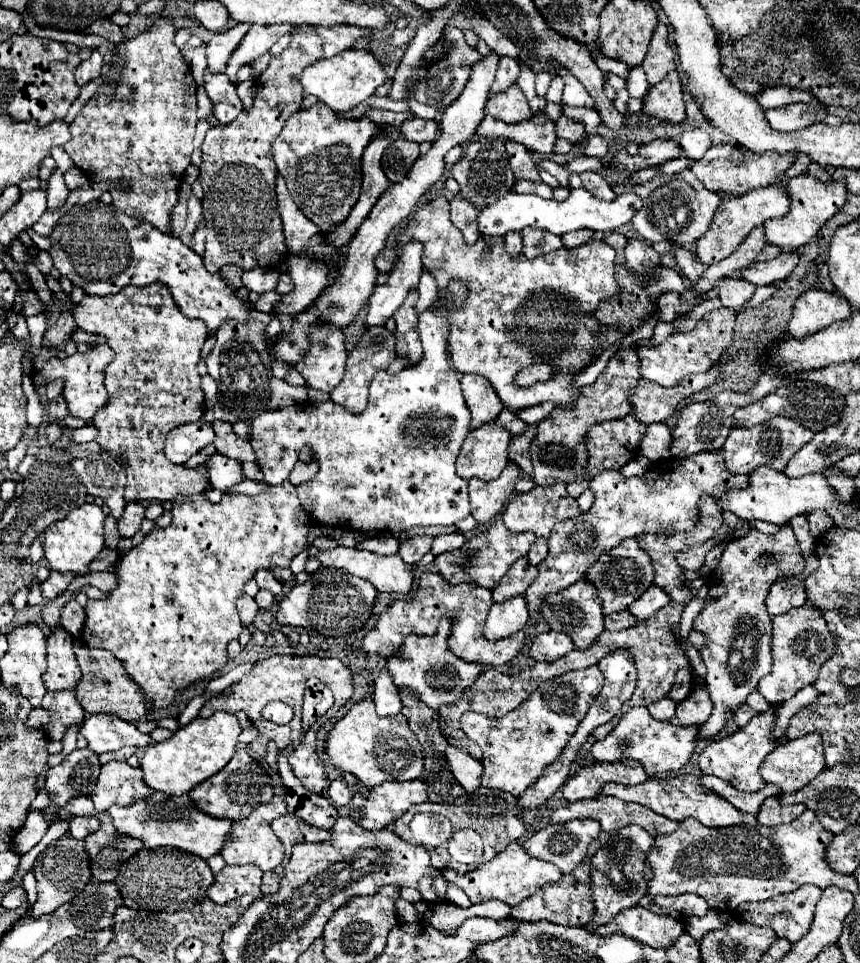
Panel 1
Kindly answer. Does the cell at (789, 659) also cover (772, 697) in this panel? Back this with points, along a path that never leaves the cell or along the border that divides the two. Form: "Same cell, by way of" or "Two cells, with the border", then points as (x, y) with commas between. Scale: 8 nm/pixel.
Same cell, by way of (776, 678)

